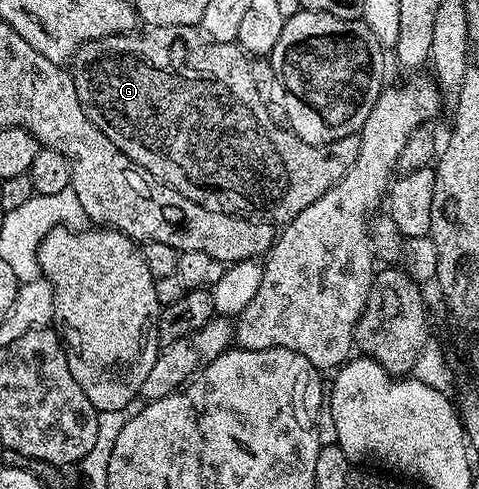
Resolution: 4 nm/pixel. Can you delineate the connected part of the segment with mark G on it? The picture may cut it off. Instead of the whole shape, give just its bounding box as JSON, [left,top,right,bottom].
[72,26,358,226]

